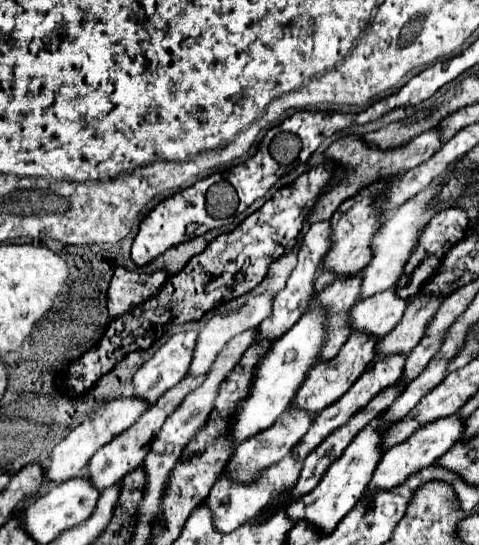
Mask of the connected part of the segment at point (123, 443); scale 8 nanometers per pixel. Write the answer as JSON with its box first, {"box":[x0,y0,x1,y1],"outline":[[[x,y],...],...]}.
{"box":[86,375,206,491],"outline":[[[200,375],[200,377],[184,377],[182,383],[174,385],[170,391],[166,391],[166,395],[162,395],[154,405],[148,407],[146,413],[140,415],[140,419],[128,427],[126,431],[122,431],[118,437],[114,437],[106,447],[102,447],[100,451],[94,453],[94,457],[90,459],[90,463],[86,465],[86,471],[88,471],[88,479],[94,483],[94,487],[98,487],[98,491],[104,491],[106,487],[118,483],[118,479],[122,479],[122,475],[134,471],[134,467],[140,467],[142,465],[142,459],[146,457],[148,449],[150,449],[150,441],[152,437],[160,431],[162,423],[166,421],[166,417],[180,405],[180,401],[190,393],[194,391],[198,385],[202,385],[206,377]]]}

